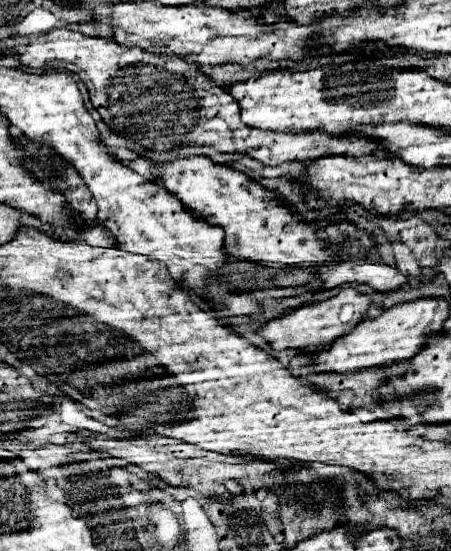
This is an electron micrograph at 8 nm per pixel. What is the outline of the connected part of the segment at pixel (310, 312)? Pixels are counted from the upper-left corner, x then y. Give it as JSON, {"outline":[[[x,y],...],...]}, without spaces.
{"outline":[[[347,286],[347,288],[341,288],[339,294],[329,298],[329,300],[301,306],[301,308],[285,314],[281,318],[275,318],[275,320],[267,322],[259,330],[259,334],[275,350],[285,350],[285,348],[299,348],[299,350],[321,348],[323,344],[331,344],[339,336],[345,336],[347,332],[351,332],[357,326],[357,322],[365,318],[369,306],[371,306],[371,298],[367,294],[361,294],[355,288]]]}

